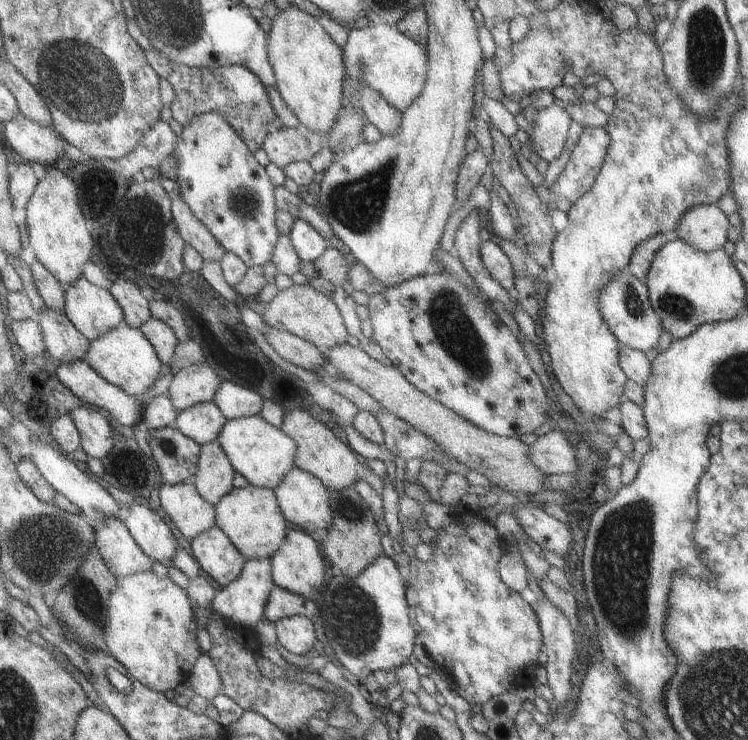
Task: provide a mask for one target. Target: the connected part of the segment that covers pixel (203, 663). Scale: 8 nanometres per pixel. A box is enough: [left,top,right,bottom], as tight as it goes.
[188,652,222,702]

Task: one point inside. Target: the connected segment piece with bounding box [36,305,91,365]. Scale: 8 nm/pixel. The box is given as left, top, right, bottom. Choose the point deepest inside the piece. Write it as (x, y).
(62, 340)

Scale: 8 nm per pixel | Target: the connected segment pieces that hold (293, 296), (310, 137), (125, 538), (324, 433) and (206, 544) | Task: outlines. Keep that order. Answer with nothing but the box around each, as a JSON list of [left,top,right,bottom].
[[260,283,349,350],[261,125,326,169],[94,518,153,577],[279,410,362,491],[190,524,247,587]]

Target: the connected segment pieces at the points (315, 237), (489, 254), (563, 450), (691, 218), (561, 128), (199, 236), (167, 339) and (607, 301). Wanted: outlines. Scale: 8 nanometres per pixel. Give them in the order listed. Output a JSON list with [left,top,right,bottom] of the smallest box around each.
[[289,219,329,262],[479,239,514,291],[527,428,581,475],[672,203,732,253],[530,103,571,163],[170,190,224,262],[139,319,179,364],[599,267,664,354]]

